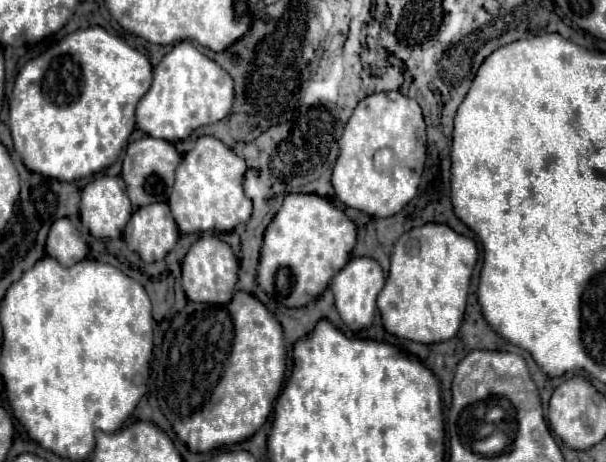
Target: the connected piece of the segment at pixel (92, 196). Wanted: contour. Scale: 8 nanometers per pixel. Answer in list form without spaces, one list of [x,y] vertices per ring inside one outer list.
[[[98,177],[82,189],[80,219],[96,239],[122,235],[132,215],[130,199],[122,177]]]

